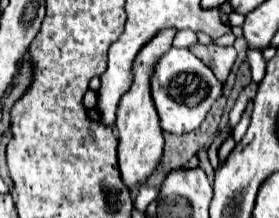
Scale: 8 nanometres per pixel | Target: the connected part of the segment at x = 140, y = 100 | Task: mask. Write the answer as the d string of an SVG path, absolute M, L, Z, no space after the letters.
M169 28L165 32L159 32L157 38L153 38L149 44L145 44L145 48L139 52L135 66L133 66L133 86L131 90L121 98L119 108L117 108L117 160L119 160L119 172L121 172L121 180L123 184L131 190L139 188L151 174L153 170L159 166L161 162L161 154L163 154L163 132L157 120L157 112L153 108L153 100L149 98L149 72L153 70L153 64L157 62L157 56L165 54L171 48L175 30Z

